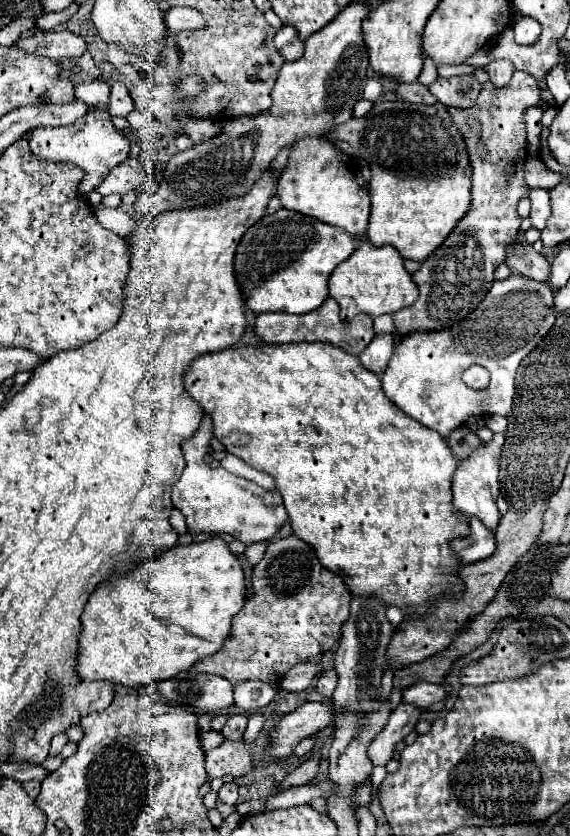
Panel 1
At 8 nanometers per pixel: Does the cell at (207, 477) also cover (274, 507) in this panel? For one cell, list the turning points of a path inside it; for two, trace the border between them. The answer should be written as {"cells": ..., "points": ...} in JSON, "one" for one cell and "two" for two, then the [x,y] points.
{"cells":"one","points":[[203,480],[228,491],[242,510]]}

